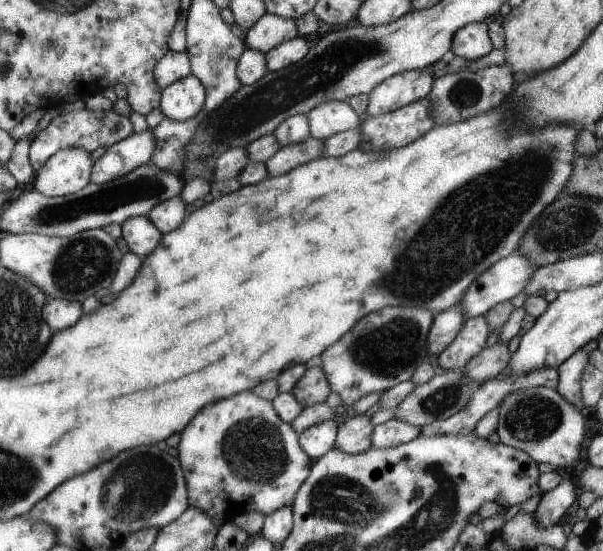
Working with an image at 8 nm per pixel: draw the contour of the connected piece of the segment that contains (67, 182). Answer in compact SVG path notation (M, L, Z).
M74 146L52 154L35 172L34 189L48 197L76 193L91 183L92 152Z

